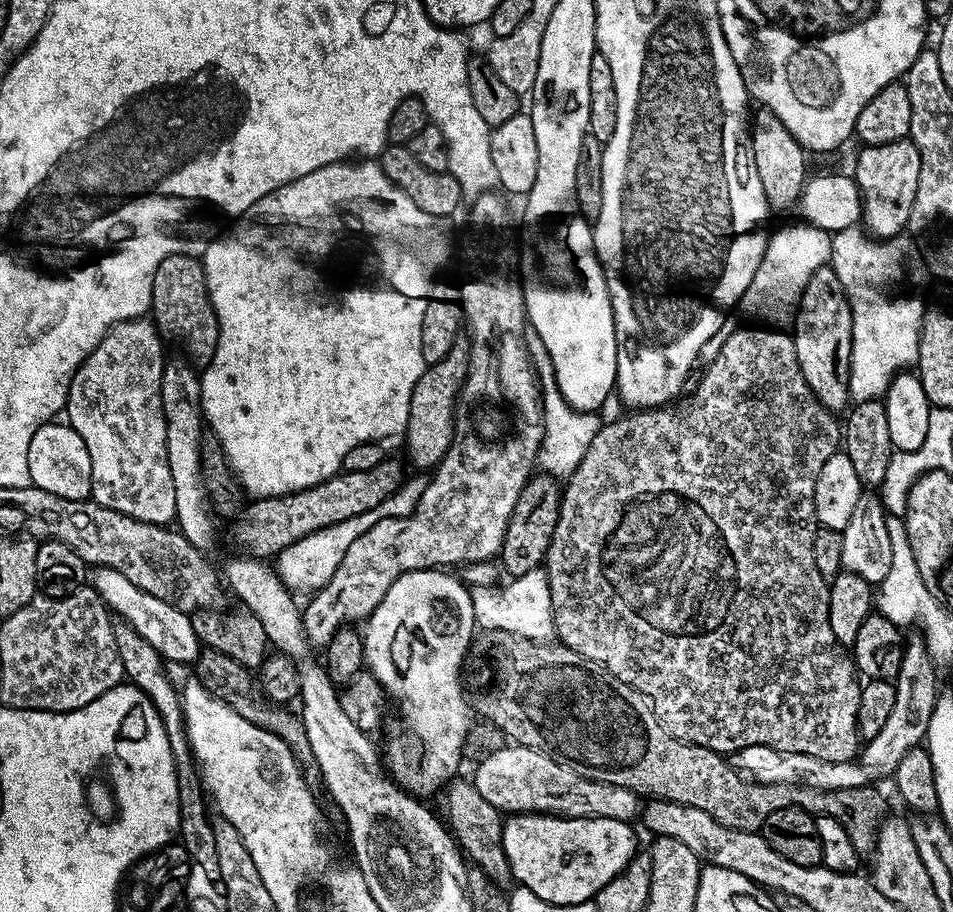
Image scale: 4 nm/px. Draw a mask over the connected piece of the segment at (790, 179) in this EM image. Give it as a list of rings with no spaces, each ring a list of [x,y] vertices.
[[[763,106],[757,107],[751,117],[750,135],[754,166],[758,166],[758,178],[762,178],[762,190],[768,199],[769,209],[788,208],[791,204],[793,207],[804,192],[805,183],[810,176],[808,164],[804,161],[806,150],[796,141],[794,134],[790,134],[790,130],[782,126],[782,118]]]

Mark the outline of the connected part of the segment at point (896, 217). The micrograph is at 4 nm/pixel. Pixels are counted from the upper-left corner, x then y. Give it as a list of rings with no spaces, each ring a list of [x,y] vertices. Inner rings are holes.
[[[912,139],[886,142],[880,146],[869,144],[859,149],[854,179],[860,188],[864,204],[862,224],[873,237],[899,236],[907,229],[910,210],[918,194],[918,174],[922,174],[922,158]]]

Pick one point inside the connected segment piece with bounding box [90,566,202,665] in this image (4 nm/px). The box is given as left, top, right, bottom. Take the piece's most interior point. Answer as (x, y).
(170, 630)

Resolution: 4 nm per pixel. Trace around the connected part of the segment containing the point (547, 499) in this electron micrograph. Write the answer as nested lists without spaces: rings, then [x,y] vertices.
[[[547,474],[533,475],[526,482],[522,494],[518,494],[514,514],[510,514],[510,522],[506,526],[506,538],[498,553],[499,563],[505,573],[509,572],[509,577],[521,576],[545,563],[548,547],[554,538],[554,526],[558,522],[561,495],[562,488],[557,477]]]

